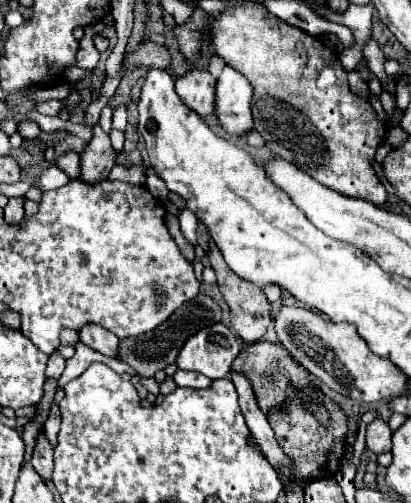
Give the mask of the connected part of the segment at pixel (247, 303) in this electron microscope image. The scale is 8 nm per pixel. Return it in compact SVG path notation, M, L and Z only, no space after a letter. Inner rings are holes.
M210 242L210 264L218 276L218 286L220 286L220 292L226 300L226 304L230 306L230 318L232 318L232 328L234 332L246 342L246 344L254 344L258 342L264 334L266 334L266 328L272 320L272 306L270 302L266 300L262 288L258 286L250 286L250 282L242 282L242 278L238 278L224 262L222 254L218 254L218 248L214 246L214 242Z

